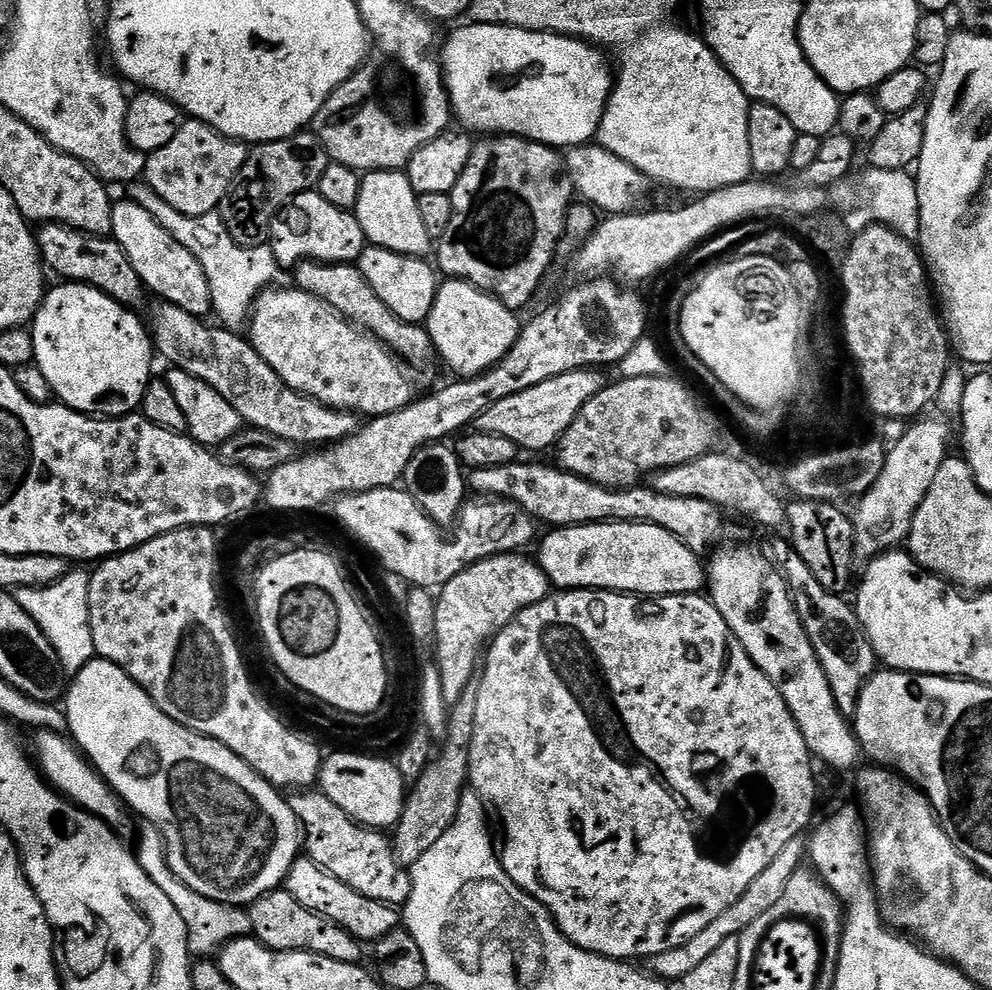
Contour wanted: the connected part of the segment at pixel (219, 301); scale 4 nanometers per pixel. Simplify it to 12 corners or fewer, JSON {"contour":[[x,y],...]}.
{"contour":[[146,182],[127,199],[186,246],[229,330],[282,275],[271,247],[247,248],[219,211],[174,210]]}

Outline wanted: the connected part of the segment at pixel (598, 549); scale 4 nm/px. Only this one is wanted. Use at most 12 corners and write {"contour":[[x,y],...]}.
{"contour":[[579,524],[539,541],[557,589],[686,596],[706,568],[649,524]]}

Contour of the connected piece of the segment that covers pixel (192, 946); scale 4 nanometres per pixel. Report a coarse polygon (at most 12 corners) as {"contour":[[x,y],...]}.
{"contour":[[141,823],[136,858],[186,922],[189,953],[208,958],[252,936],[247,911],[190,890],[164,839]]}

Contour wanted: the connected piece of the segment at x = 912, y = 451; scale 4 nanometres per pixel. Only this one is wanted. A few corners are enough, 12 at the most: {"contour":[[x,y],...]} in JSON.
{"contour":[[924,419],[887,449],[851,513],[857,561],[907,541],[949,459],[947,422]]}

